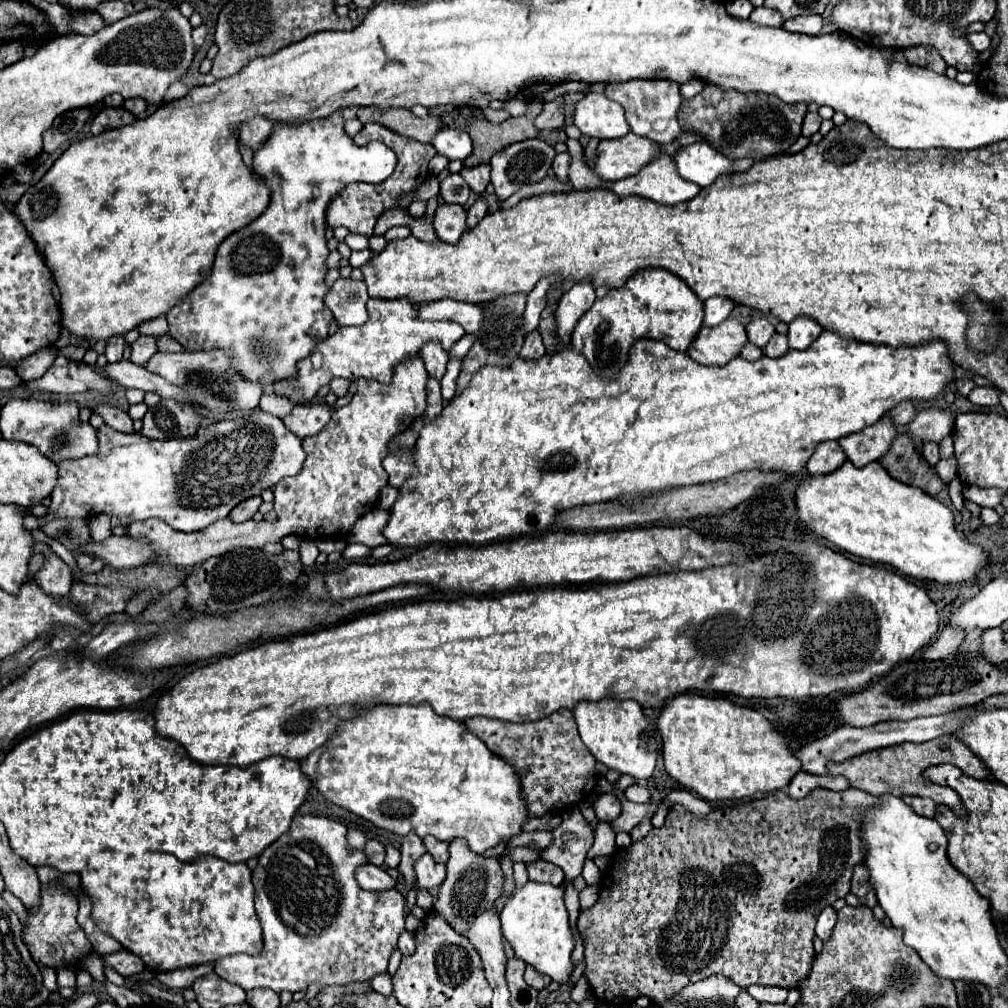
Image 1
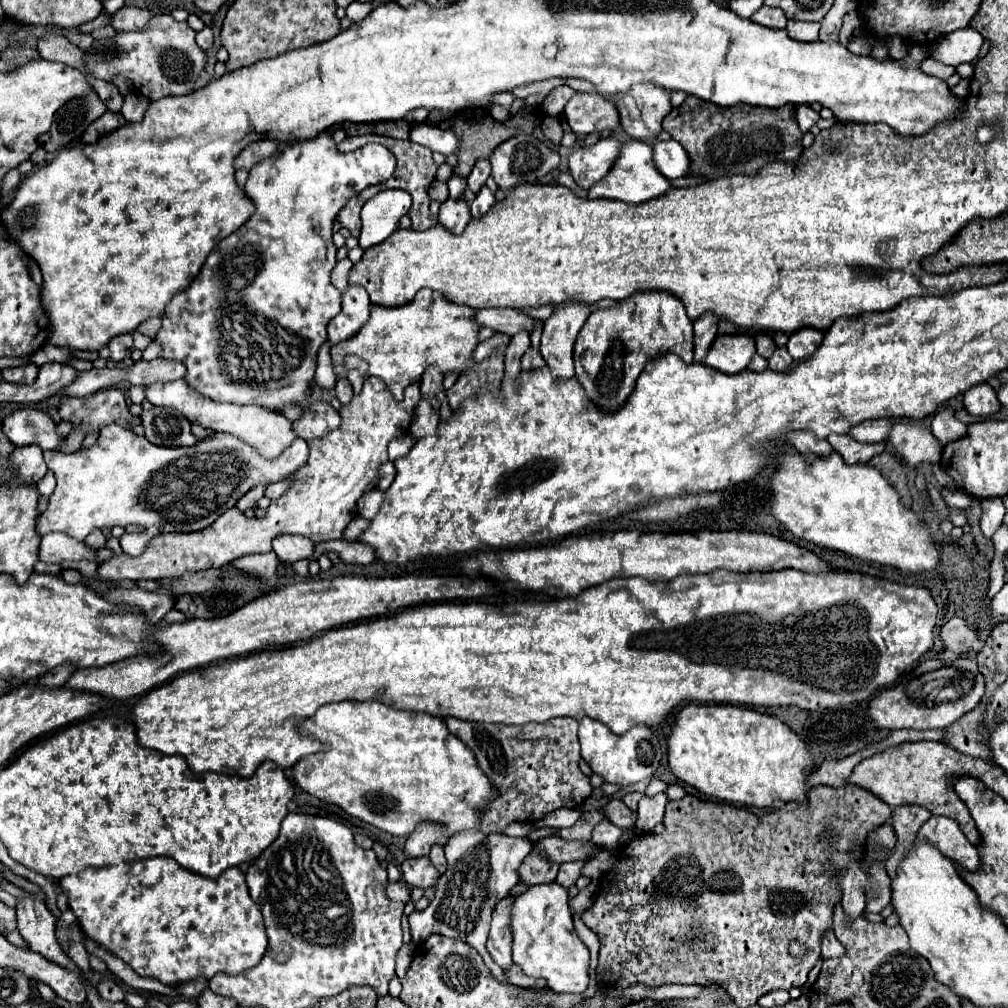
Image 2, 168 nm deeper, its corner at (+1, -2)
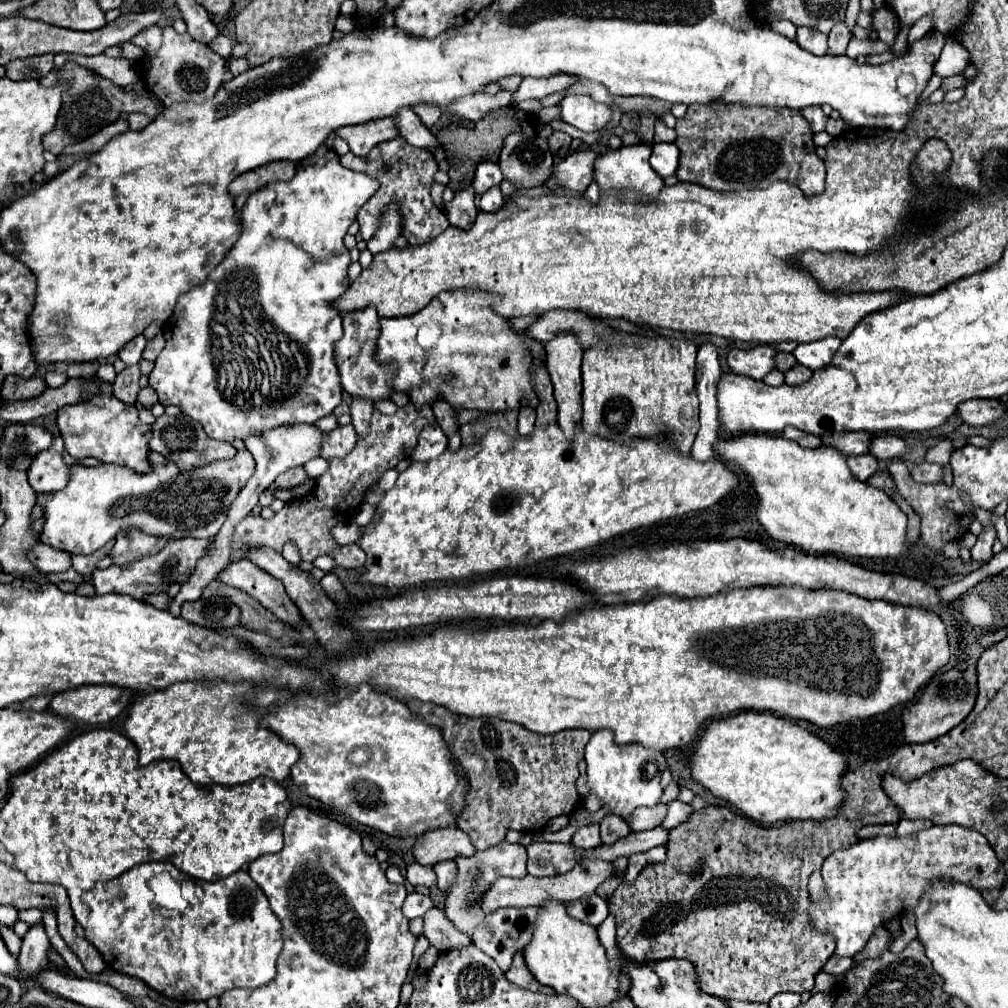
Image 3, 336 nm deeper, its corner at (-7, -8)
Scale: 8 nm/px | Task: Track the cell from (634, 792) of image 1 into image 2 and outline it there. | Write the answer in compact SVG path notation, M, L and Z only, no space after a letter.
M656 794L656 796L644 796L638 804L638 820L636 820L636 830L642 834L652 832L652 828L662 822L664 818L664 808L668 804L666 794Z

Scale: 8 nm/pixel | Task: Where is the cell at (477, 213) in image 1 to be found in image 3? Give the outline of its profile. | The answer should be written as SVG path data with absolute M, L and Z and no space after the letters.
M494 186L492 190L488 190L480 198L480 210L482 212L496 212L496 210L502 208L502 204L504 204L504 196L502 196L502 192L500 192L498 186Z

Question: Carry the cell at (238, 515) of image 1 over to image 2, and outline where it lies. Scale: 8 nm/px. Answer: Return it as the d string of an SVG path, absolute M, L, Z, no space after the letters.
M258 484L256 488L250 488L250 490L236 502L236 506L240 508L240 512L244 512L244 510L252 508L252 506L264 496L264 492L266 492L266 486L264 486L264 484Z

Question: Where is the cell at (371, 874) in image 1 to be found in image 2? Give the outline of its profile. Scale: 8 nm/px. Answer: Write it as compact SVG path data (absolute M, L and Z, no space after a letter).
M402 880L388 884L386 894L388 894L392 900L396 900L396 902L404 902L404 904L410 900L410 888L408 888Z

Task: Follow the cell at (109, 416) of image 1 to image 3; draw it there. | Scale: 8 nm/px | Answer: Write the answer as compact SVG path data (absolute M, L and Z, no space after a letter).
M55 437L50 450L40 452L28 470L28 480L36 492L58 492L68 482L68 464L64 462L65 443Z

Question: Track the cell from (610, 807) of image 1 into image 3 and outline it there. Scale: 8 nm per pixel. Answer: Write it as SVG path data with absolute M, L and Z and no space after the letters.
M662 804L652 806L652 808L636 808L628 818L628 826L634 832L652 830L652 828L660 826L660 822L664 820L664 810L666 810L666 806L662 806Z

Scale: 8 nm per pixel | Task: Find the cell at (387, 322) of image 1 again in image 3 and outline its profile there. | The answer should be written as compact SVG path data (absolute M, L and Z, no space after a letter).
M460 288L454 292L440 292L426 308L404 318L380 318L380 338L376 344L376 362L382 366L394 364L396 376L392 388L406 392L410 402L418 408L430 404L436 398L446 398L452 406L474 410L508 410L520 406L538 406L538 398L530 384L530 366L534 358L524 342L506 324L506 318L498 316L484 298L488 294L480 290Z

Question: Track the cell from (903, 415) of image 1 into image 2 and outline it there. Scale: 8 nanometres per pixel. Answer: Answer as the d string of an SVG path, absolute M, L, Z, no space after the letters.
M864 420L864 424L856 424L856 428L852 428L852 432L848 436L852 436L854 440L860 440L864 444L868 442L884 442L888 436L888 430L892 426L892 420Z

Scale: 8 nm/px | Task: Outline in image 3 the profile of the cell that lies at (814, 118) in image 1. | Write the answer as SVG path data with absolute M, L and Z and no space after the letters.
M810 106L810 108L804 108L802 110L802 116L808 120L812 132L822 132L824 126L826 126L826 120L828 116L822 112L820 106Z

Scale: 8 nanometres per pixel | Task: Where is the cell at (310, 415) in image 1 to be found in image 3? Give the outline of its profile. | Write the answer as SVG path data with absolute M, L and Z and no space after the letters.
M336 426L330 432L324 432L324 442L320 446L320 456L330 458L344 458L356 444L356 432L354 426Z

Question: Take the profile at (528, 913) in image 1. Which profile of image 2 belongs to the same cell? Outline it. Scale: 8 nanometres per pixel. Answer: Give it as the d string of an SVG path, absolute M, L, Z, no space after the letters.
M556 882L530 886L516 898L512 910L512 960L532 978L546 978L554 992L584 992L588 988L590 952L578 938L572 912L568 906L568 890Z

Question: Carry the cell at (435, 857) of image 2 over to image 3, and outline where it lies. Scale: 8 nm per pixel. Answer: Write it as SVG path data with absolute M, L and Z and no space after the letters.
M444 860L444 862L436 864L434 872L438 874L438 888L448 892L448 888L452 886L452 882L456 878L456 864L454 864L454 860Z

